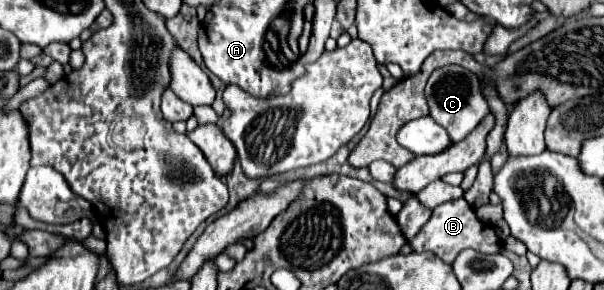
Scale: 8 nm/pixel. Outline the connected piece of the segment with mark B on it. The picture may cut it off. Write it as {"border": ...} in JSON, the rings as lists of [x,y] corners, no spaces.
{"border":[[[457,198],[457,200],[449,200],[441,206],[437,206],[433,210],[433,216],[431,220],[421,228],[421,232],[409,240],[409,244],[413,246],[415,252],[433,252],[435,256],[439,256],[445,264],[451,264],[455,260],[455,254],[459,254],[459,250],[463,248],[473,248],[477,252],[487,252],[487,254],[495,254],[499,252],[499,246],[501,246],[501,240],[497,238],[493,226],[489,224],[483,224],[473,208],[465,202],[465,198]]]}

